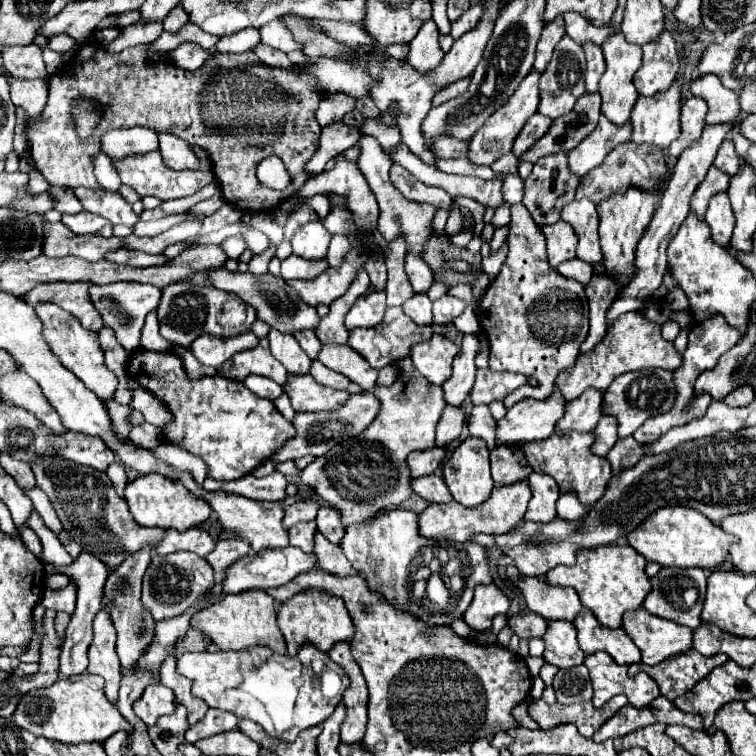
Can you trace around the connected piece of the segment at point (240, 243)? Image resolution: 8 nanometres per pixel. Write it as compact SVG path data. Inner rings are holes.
M232 236L232 238L226 238L226 240L222 242L222 250L224 250L230 258L238 258L238 256L246 250L246 242L244 242L244 238L240 238L240 236Z

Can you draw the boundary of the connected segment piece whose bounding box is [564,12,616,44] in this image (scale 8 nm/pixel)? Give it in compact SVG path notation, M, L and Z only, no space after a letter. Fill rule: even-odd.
M566 12L564 22L566 22L566 34L578 44L584 42L602 44L602 40L606 40L606 36L610 36L616 30L610 26L594 26L584 16L578 16L578 12Z

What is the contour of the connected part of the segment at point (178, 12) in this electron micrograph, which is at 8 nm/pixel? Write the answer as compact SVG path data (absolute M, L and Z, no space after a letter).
M182 4L174 6L168 16L164 18L164 30L170 30L170 32L178 32L189 21L188 14L182 8Z

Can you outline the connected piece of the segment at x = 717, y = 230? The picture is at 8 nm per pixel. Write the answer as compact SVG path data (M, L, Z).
M718 192L716 196L710 198L710 206L706 210L704 220L710 224L712 238L720 246L726 246L730 242L730 236L732 236L732 230L734 230L734 224L736 224L728 192Z

